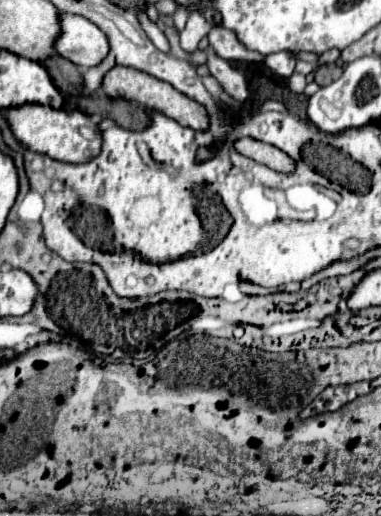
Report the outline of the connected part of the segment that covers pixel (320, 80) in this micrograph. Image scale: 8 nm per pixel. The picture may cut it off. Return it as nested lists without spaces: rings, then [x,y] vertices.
[[[322,65],[316,69],[316,83],[322,87],[322,85],[330,85],[334,79],[338,79],[342,75],[342,67],[338,65]]]

